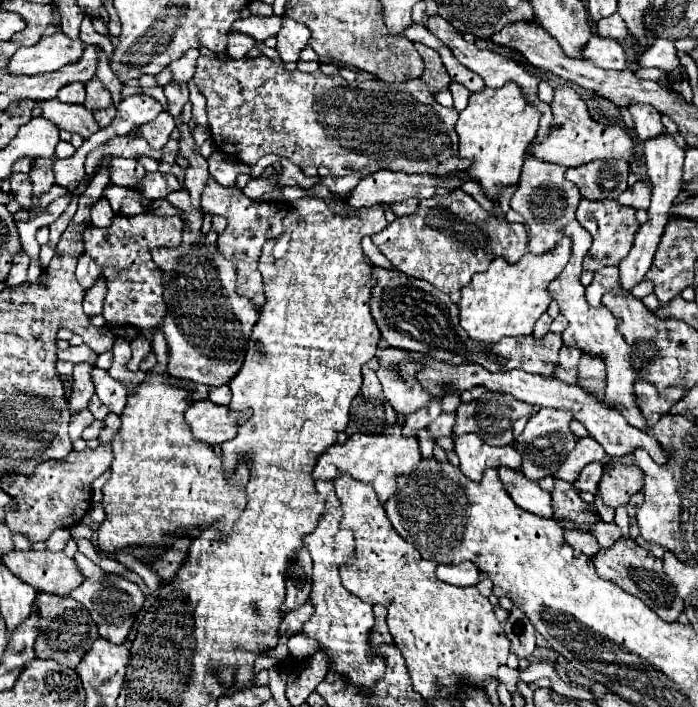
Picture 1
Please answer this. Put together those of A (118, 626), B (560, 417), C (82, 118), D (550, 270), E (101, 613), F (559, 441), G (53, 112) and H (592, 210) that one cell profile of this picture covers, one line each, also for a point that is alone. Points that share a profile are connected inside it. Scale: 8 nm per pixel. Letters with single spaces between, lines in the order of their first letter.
A E
B F
C G
D
H

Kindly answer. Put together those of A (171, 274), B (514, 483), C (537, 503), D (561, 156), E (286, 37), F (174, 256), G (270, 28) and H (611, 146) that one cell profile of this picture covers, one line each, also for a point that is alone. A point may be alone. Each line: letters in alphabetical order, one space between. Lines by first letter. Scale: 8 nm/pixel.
A F
B C
D H
E
G

